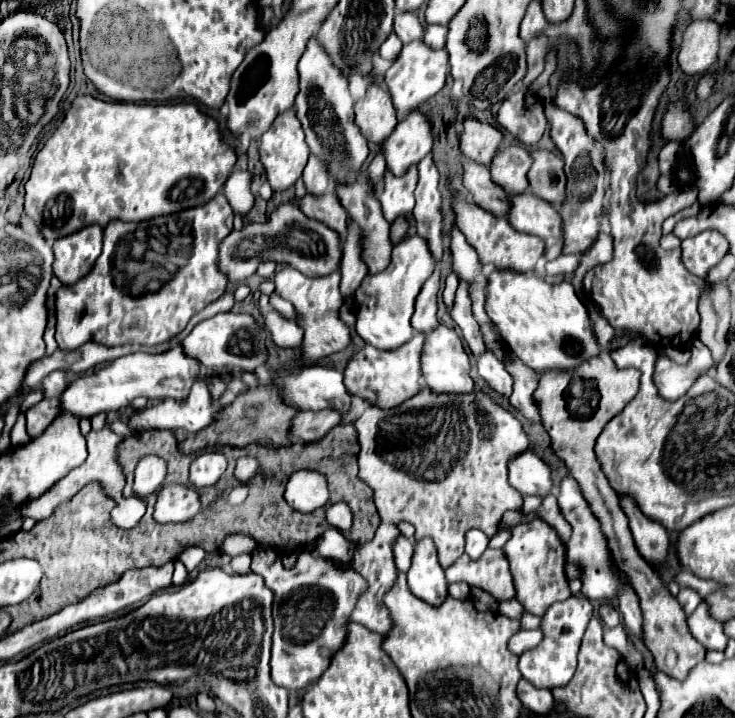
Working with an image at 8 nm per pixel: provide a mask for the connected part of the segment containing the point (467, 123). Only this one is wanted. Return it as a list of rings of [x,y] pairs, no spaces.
[[[473,110],[463,120],[463,132],[459,132],[459,148],[467,158],[479,164],[489,164],[501,146],[501,140],[501,132],[489,124],[479,122]]]

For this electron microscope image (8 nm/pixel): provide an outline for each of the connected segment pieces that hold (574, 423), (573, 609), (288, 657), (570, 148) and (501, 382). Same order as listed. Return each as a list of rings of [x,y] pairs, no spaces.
[[[601,350],[601,356],[583,362],[575,370],[543,374],[533,398],[539,406],[543,428],[551,436],[553,452],[567,464],[569,474],[577,480],[585,500],[589,500],[589,508],[593,508],[593,514],[601,520],[601,530],[609,540],[613,560],[619,572],[627,576],[631,588],[639,596],[639,604],[643,610],[643,642],[651,650],[655,666],[661,672],[683,680],[695,664],[705,660],[705,648],[689,634],[687,616],[681,604],[673,596],[669,596],[657,570],[653,570],[653,566],[649,566],[649,562],[643,560],[643,556],[637,552],[627,526],[627,516],[619,508],[619,498],[609,486],[593,452],[595,440],[601,434],[603,426],[617,412],[623,410],[623,406],[637,394],[639,388],[639,378],[631,378],[631,374],[637,374],[637,370],[617,370],[609,352],[611,350]]]
[[[575,594],[575,596],[569,596],[569,600],[551,604],[547,608],[547,612],[541,616],[543,640],[539,642],[539,646],[525,650],[519,656],[519,670],[521,670],[523,678],[529,680],[535,688],[565,686],[575,674],[577,652],[579,652],[581,638],[585,634],[585,628],[587,628],[591,616],[593,616],[593,606],[583,594]]]
[[[257,546],[253,550],[251,570],[261,574],[267,588],[273,592],[273,650],[271,650],[271,678],[287,690],[301,690],[315,682],[329,666],[331,656],[345,640],[349,614],[357,602],[365,580],[341,570],[329,560],[313,558],[311,552],[301,552],[293,568],[281,564],[281,554],[271,548]]]
[[[555,104],[545,106],[547,122],[551,126],[551,138],[555,146],[561,150],[565,160],[567,174],[567,194],[565,204],[561,204],[561,220],[563,220],[563,254],[583,254],[599,232],[599,216],[603,212],[603,196],[605,196],[605,166],[603,166],[603,148],[595,142],[587,132],[579,118],[563,112]]]
[[[489,350],[479,358],[479,376],[501,398],[507,398],[507,400],[511,398],[511,394],[513,394],[513,376],[509,376],[509,372],[505,372],[503,364]]]

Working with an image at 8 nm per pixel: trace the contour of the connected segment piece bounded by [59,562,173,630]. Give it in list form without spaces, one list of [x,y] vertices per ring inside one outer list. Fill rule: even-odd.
[[[173,562],[165,564],[165,566],[149,566],[149,568],[141,568],[141,570],[127,570],[121,580],[117,580],[115,584],[109,584],[105,588],[99,588],[95,590],[93,594],[89,594],[87,598],[83,598],[81,602],[77,604],[71,604],[71,606],[65,606],[61,612],[65,612],[65,622],[63,622],[63,616],[59,614],[59,630],[61,628],[75,628],[83,622],[99,622],[111,614],[117,614],[119,610],[127,608],[127,606],[133,606],[153,594],[157,594],[159,590],[165,590],[171,586],[171,574],[173,574]]]

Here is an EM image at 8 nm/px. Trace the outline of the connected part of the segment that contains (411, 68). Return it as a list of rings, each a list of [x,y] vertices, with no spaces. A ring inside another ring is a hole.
[[[392,32],[389,38],[385,40],[385,44],[381,46],[379,55],[389,65],[393,63],[393,66],[389,70],[379,70],[384,69],[384,65],[381,68],[374,66],[373,73],[374,75],[376,74],[375,76],[384,76],[387,71],[387,74],[385,74],[385,82],[387,82],[389,92],[393,96],[393,104],[397,108],[399,120],[405,114],[409,114],[417,104],[421,104],[427,98],[435,96],[443,88],[443,84],[445,84],[445,78],[447,78],[447,52],[445,50],[431,50],[431,48],[425,46],[423,40],[413,40],[413,42],[403,45],[398,36]],[[399,52],[401,52],[401,56],[399,56]],[[397,70],[403,70],[403,72],[399,74]]]

